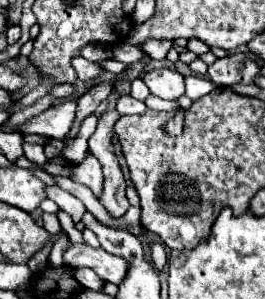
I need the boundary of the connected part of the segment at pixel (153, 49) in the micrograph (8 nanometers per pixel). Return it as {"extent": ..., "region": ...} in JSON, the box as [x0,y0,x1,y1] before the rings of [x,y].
{"extent":[141,38,188,61],"region":[[[179,38],[175,40],[162,40],[160,42],[145,42],[141,49],[151,57],[151,59],[155,59],[155,61],[161,61],[161,59],[165,59],[167,57],[167,53],[169,53],[169,49],[174,45],[181,45],[181,47],[186,47],[188,40],[184,38]]]}

